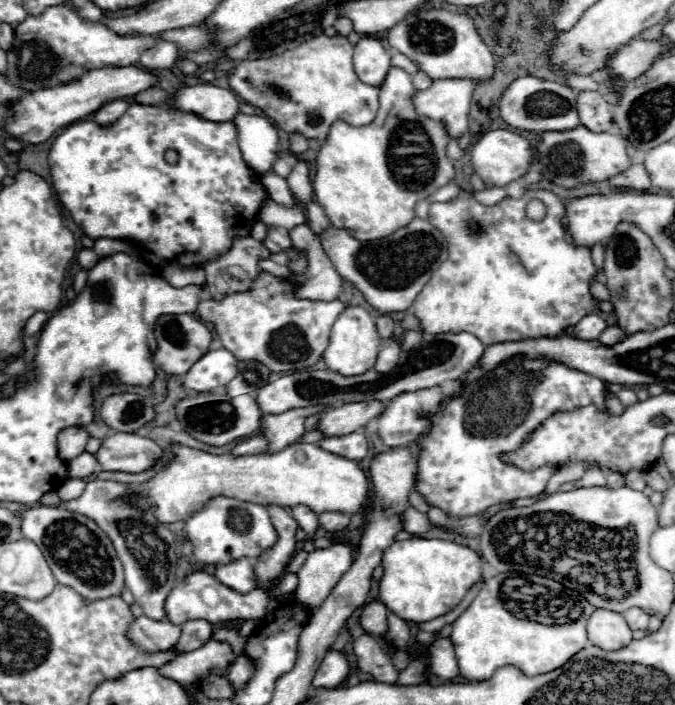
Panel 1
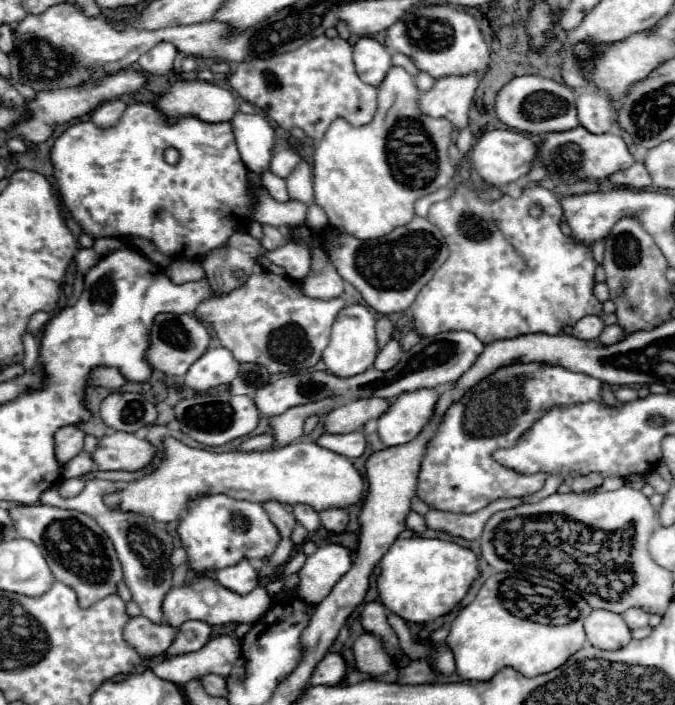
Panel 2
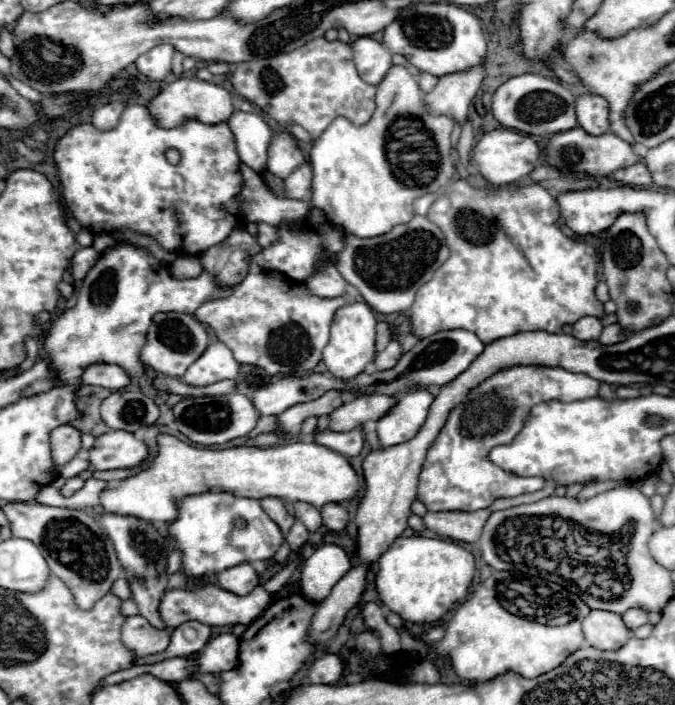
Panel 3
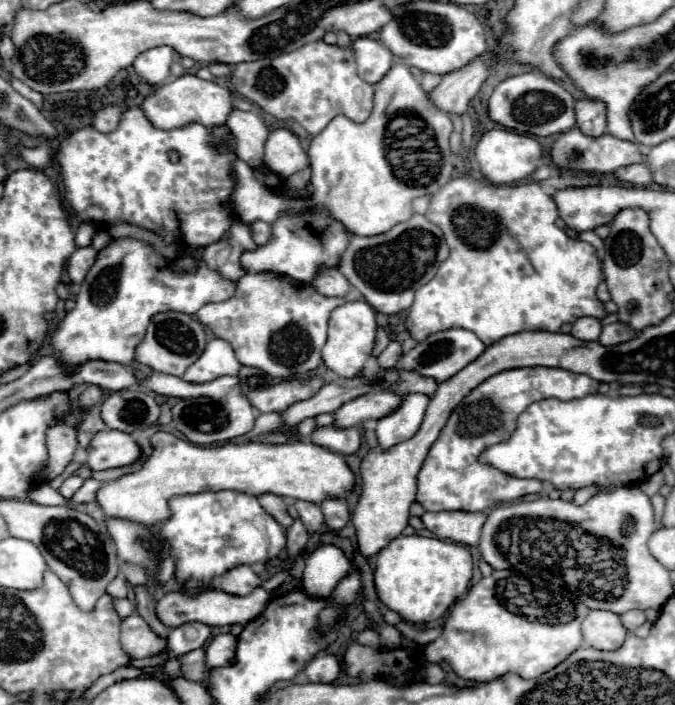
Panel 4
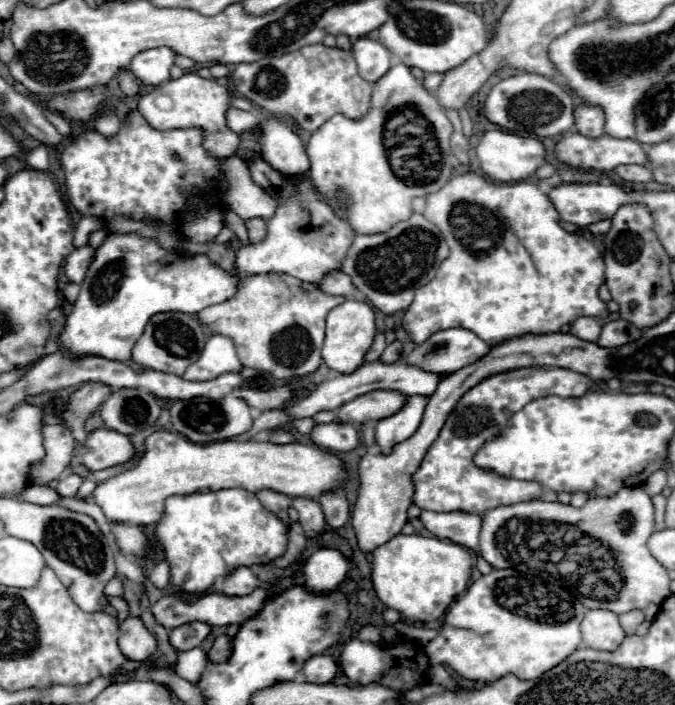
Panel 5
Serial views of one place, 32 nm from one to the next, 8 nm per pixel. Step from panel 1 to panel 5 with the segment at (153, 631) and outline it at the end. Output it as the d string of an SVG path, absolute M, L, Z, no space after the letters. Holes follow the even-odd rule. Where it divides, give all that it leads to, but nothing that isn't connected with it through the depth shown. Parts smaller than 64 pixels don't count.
M128 616L120 624L120 638L118 644L130 660L146 660L158 650L158 640L156 636L144 626L142 618L138 616Z

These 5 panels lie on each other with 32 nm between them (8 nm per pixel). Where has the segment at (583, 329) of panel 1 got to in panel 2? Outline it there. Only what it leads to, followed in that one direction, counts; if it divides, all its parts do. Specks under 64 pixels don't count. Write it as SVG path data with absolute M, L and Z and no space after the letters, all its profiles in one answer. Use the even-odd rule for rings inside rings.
M584 316L582 320L576 322L572 336L580 340L596 340L602 330L604 330L604 322L600 316Z

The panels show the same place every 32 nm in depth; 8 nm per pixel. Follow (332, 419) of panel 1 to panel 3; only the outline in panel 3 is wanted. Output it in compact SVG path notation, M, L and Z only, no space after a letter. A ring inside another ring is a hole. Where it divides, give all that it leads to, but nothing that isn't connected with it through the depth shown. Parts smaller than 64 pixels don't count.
M358 396L330 414L328 430L350 432L354 428L362 428L364 422L378 420L380 416L384 416L394 402L396 400L392 396Z

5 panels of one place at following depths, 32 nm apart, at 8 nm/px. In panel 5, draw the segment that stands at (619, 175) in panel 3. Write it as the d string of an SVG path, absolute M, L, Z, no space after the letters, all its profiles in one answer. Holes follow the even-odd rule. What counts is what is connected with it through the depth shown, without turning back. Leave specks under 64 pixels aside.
M632 164L632 166L620 166L616 168L616 174L620 180L630 184L648 184L652 180L652 170L644 164Z

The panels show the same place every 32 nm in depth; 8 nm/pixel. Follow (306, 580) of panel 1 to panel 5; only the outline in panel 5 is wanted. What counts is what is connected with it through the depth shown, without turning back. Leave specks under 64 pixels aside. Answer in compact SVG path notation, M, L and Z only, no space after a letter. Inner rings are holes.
M320 548L304 566L304 586L314 594L330 594L348 576L348 560L336 548Z

